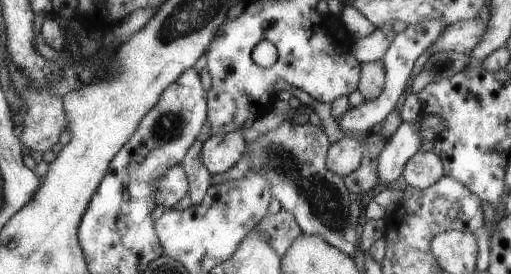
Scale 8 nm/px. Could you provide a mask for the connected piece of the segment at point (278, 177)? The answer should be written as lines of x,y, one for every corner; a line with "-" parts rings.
285,118
276,129
258,136
254,142
247,140
243,154
249,155
249,169
260,171
267,178
274,198
294,215
303,233
319,235
343,254
353,256
357,236
355,224
349,220
349,196
341,177
326,168
326,152
330,148
327,137
309,122
291,126

